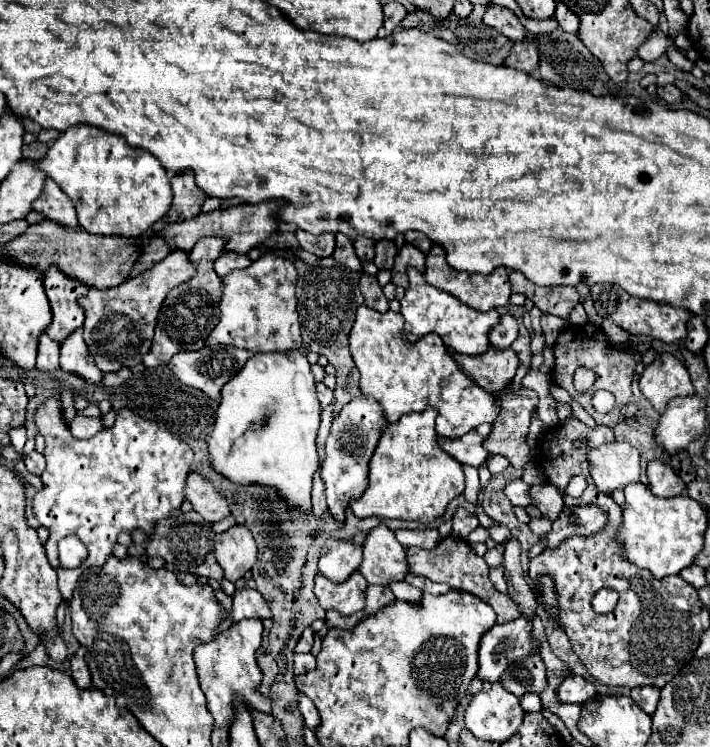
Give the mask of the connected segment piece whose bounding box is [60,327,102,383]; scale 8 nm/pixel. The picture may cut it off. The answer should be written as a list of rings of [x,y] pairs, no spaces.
[[[82,327],[70,333],[60,345],[60,367],[64,371],[76,373],[88,383],[100,383],[102,381],[102,371],[96,367],[94,357],[90,355],[84,337],[82,337]]]

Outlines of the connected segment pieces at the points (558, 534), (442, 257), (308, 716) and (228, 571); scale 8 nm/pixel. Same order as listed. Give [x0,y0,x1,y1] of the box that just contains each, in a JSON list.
[[542,507,606,549],[424,245,510,311],[298,693,320,729],[216,525,258,583]]

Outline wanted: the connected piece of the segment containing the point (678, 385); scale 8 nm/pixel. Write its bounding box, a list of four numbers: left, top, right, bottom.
[640,353,692,415]

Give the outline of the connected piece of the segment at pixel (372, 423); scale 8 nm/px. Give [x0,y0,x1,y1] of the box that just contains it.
[322,397,386,523]

